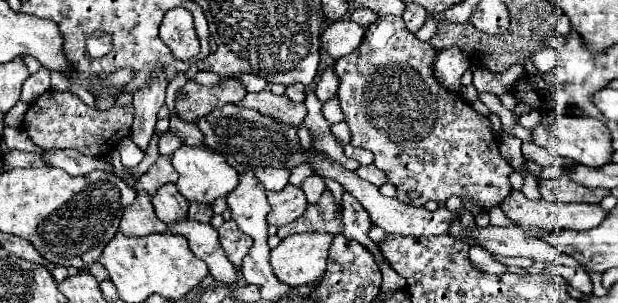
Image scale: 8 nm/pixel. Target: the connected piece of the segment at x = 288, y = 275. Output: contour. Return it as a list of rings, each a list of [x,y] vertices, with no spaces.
[[[306,232],[282,240],[270,254],[270,264],[280,282],[302,286],[318,282],[326,270],[326,254],[334,234]]]

